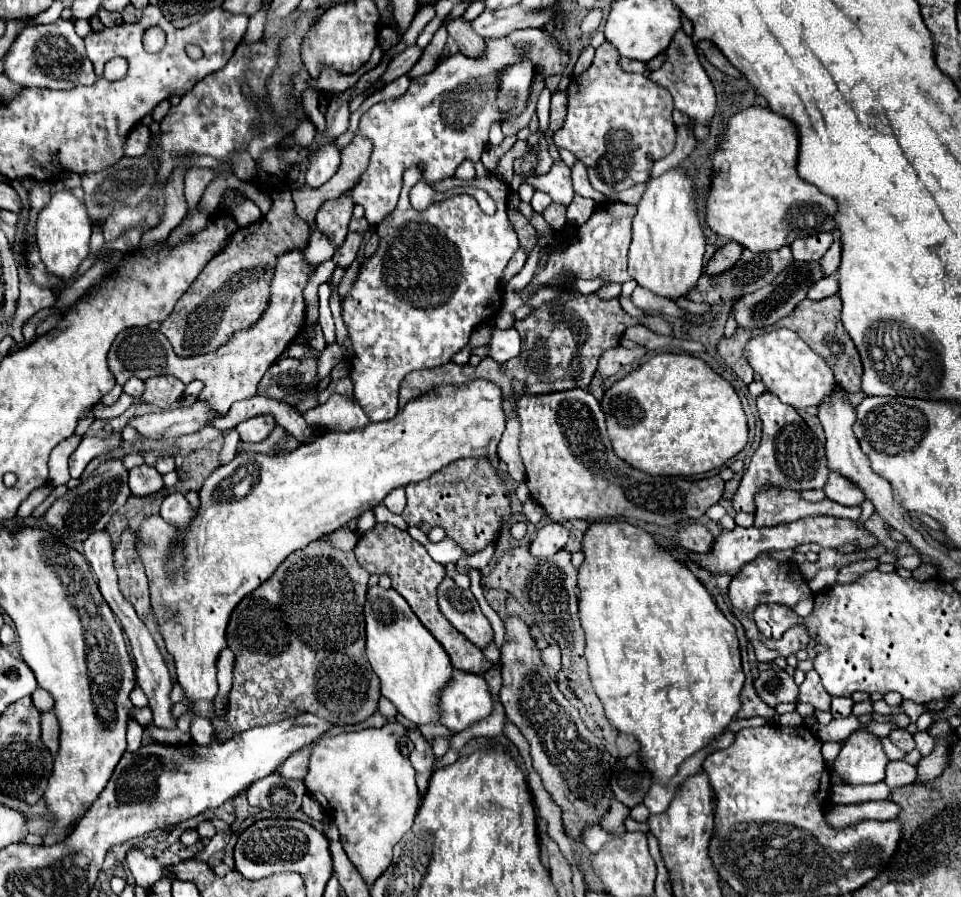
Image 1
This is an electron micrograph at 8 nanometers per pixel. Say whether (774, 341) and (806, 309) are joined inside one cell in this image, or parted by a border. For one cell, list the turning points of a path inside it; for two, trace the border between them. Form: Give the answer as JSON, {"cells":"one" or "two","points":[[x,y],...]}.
{"cells":"two","points":[[773,329],[788,328],[795,331],[805,341],[805,344],[812,348],[813,352],[816,352],[831,367],[837,386]]}

